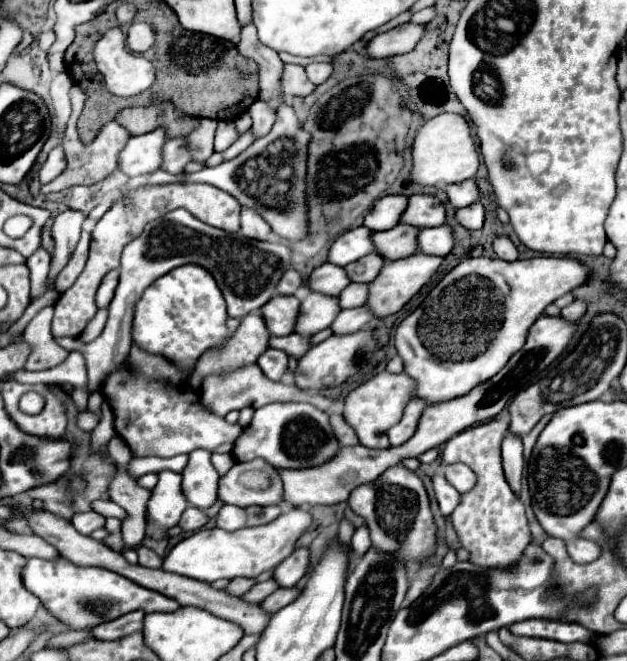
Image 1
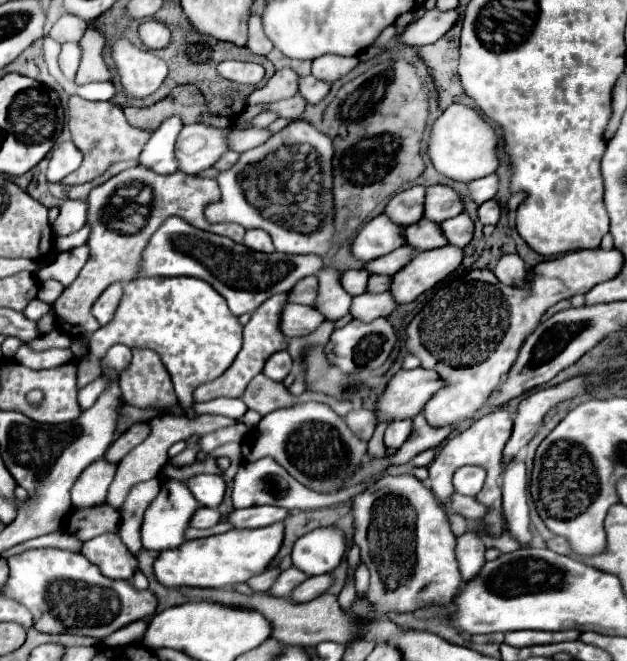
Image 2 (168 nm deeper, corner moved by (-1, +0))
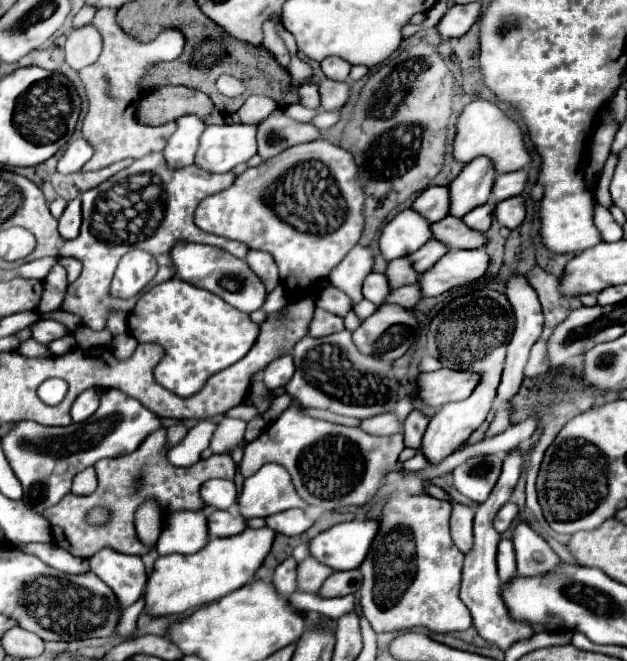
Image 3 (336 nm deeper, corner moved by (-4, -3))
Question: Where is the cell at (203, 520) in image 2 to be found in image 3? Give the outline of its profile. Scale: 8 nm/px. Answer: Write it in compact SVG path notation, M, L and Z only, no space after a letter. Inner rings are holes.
M213 510L209 514L209 536L235 536L247 528L247 520L241 514L231 514L227 510Z

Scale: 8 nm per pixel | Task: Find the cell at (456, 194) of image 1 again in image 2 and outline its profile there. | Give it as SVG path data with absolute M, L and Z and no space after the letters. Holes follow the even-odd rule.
M488 175L488 177L468 183L468 193L474 199L474 203L478 203L478 205L492 199L496 195L496 191L498 191L498 177L496 175Z

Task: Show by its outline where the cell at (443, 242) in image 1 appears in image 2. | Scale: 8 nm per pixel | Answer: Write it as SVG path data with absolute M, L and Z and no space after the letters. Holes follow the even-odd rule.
M460 213L458 217L452 217L448 221L440 223L440 229L444 231L444 237L448 239L450 245L456 247L466 247L472 239L474 233L474 223L466 213Z

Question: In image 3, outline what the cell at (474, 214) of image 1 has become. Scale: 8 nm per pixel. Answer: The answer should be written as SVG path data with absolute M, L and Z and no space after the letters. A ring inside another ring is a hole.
M513 196L513 198L507 198L503 202L497 204L495 208L495 218L501 226L505 228L519 228L521 222L525 220L525 202L521 196Z

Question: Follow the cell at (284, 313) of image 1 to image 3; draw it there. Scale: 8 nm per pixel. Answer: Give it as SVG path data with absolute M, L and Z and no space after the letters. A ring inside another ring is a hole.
M315 310L315 316L313 316L313 322L309 326L309 336L313 338L321 338L321 336L329 336L333 332L339 332L343 330L343 318L337 316L337 314L331 314L327 310Z

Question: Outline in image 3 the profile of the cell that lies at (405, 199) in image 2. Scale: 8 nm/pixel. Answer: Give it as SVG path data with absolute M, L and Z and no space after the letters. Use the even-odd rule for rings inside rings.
M429 186L413 202L413 210L423 214L429 222L439 222L449 216L449 190L447 186Z

